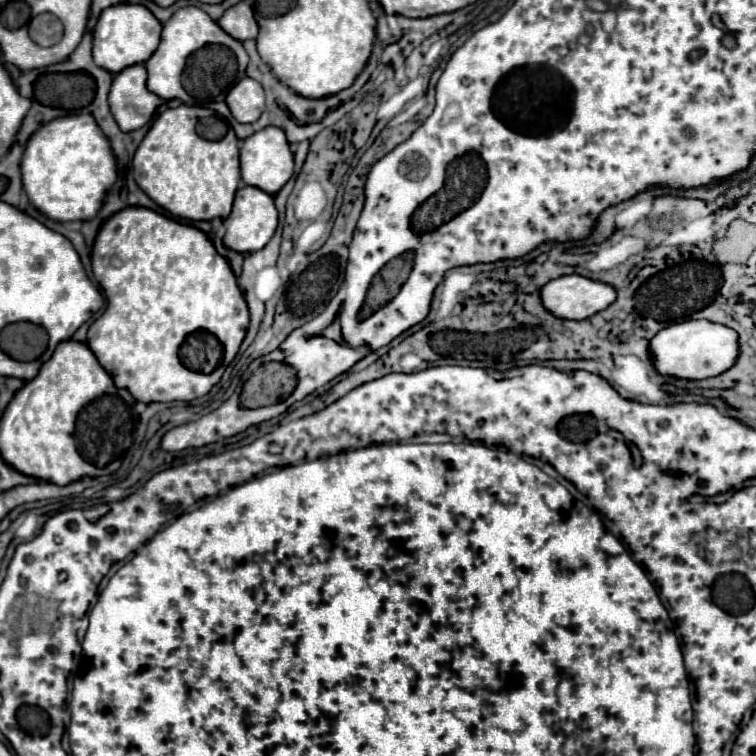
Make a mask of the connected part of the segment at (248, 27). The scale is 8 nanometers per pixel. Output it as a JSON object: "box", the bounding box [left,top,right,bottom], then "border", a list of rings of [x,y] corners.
{"box":[218,2,258,42],"border":[[[238,2],[232,8],[228,8],[218,20],[218,24],[222,26],[222,30],[226,30],[226,34],[230,34],[240,42],[258,36],[258,24],[254,20],[254,12],[246,2]]]}

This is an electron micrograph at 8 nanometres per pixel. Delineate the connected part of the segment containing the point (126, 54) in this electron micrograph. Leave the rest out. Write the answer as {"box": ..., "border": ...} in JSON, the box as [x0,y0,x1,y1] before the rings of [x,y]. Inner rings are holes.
{"box":[94,4,162,74],"border":[[[114,4],[100,14],[94,28],[94,62],[112,74],[118,74],[126,66],[144,64],[158,48],[160,30],[162,24],[144,4]]]}

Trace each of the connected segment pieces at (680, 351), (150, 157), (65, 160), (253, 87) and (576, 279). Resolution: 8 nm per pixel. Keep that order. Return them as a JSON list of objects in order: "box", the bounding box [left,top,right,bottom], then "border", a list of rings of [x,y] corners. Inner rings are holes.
[{"box":[650,320,738,380],"border":[[[706,320],[680,322],[660,330],[650,340],[650,356],[656,372],[662,376],[680,380],[704,380],[732,368],[738,358],[738,334],[732,328]]]},{"box":[132,104,240,220],"border":[[[182,104],[164,110],[150,126],[140,142],[132,170],[136,184],[164,210],[184,220],[226,218],[232,210],[232,200],[240,184],[238,168],[238,138],[234,130],[218,142],[208,142],[196,134],[198,120],[215,115],[209,108]]]},{"box":[22,114,116,222],"border":[[[92,114],[54,118],[28,140],[22,158],[22,184],[30,202],[58,222],[92,220],[108,188],[116,182],[116,158]]]},{"box":[226,76,264,122],"border":[[[244,76],[226,96],[226,104],[238,122],[256,122],[264,110],[264,88],[254,78]]]},{"box":[540,274,616,320],"border":[[[570,274],[550,280],[540,290],[540,298],[552,316],[562,320],[584,320],[610,306],[616,294],[612,286]]]}]

